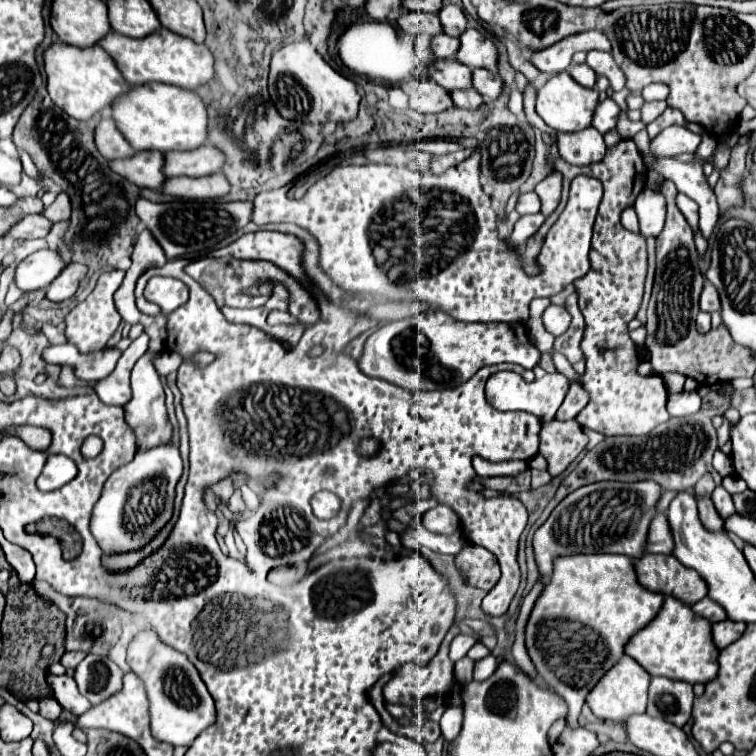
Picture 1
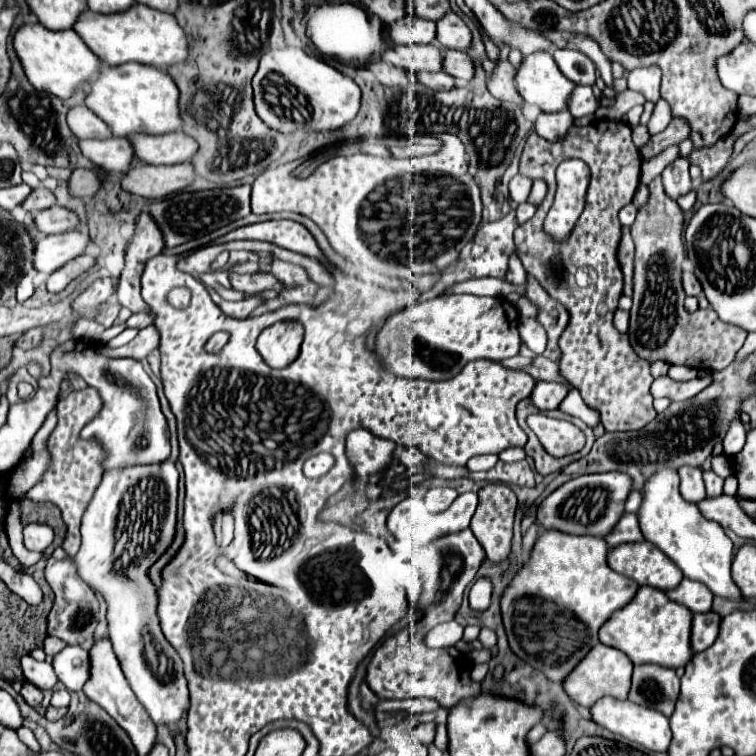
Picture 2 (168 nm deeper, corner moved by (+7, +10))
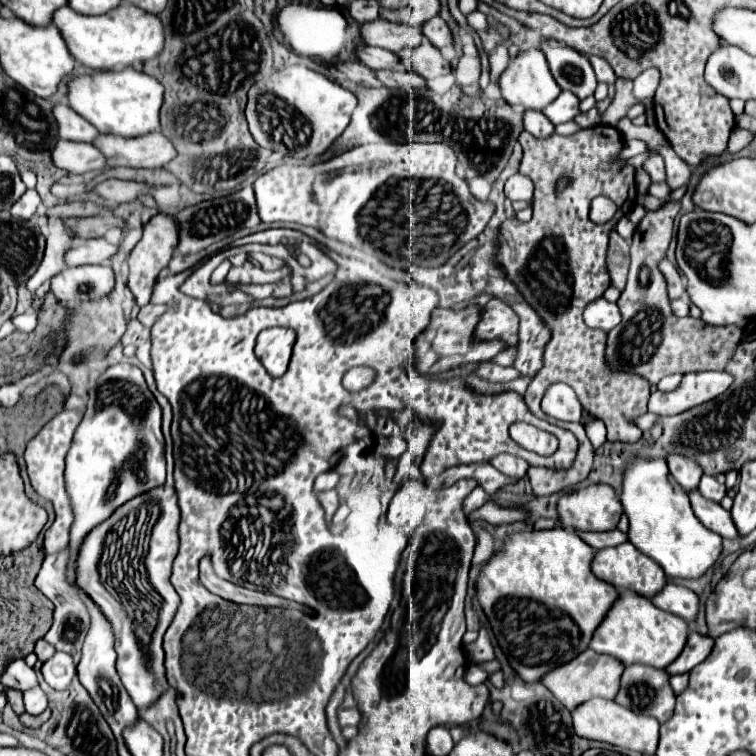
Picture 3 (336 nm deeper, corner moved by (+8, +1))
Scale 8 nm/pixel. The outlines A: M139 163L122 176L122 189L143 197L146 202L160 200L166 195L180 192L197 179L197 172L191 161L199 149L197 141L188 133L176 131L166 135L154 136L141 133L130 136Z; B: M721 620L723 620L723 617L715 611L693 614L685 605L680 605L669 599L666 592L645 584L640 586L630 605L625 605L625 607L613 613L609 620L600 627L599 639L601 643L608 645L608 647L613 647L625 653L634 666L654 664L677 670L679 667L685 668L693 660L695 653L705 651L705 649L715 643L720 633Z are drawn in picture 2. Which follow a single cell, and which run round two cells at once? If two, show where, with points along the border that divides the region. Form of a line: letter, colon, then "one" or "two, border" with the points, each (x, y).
A: two, border (139, 162), (155, 165), (190, 162)
B: two, border (694, 614), (691, 621), (690, 646), (695, 652)

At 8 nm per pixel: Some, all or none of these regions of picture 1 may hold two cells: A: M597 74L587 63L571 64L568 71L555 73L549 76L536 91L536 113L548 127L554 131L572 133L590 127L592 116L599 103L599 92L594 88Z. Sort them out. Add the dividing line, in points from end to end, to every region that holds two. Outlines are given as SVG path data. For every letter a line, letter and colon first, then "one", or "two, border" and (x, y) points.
A: two, border (568, 71), (579, 84), (594, 89)

